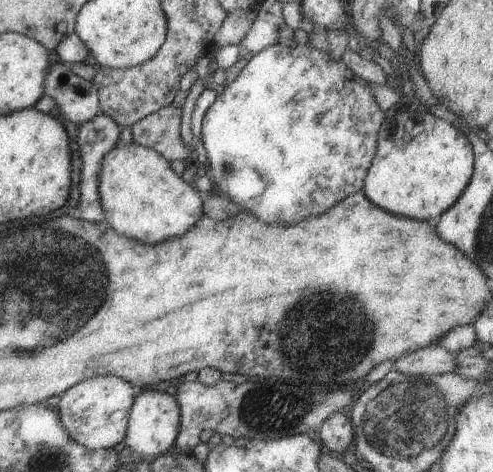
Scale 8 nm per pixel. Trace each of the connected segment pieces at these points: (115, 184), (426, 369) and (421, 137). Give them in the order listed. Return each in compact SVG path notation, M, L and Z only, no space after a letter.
M119 140L102 159L99 193L105 212L104 222L120 234L143 243L156 244L184 234L204 214L198 189L178 176L156 150Z
M438 343L404 353L395 359L393 368L409 375L439 375L454 371L455 354Z
M410 110L410 112L396 112L394 120L390 120L390 122L384 126L384 130L382 130L380 134L378 133L377 149L374 158L372 159L371 167L366 173L362 193L374 204L377 204L380 208L383 208L392 214L411 219L418 219L419 221L436 222L438 218L440 218L441 214L445 213L446 210L448 210L460 198L460 195L468 186L468 183L473 175L474 163L475 154L472 143L465 134L456 130L456 127L454 127L452 123L440 119L429 112L412 112L412 110Z

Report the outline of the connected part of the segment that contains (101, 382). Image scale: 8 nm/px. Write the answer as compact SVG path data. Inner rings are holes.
M100 375L67 388L56 408L70 438L92 450L109 449L125 440L129 412L136 395L133 385L122 377Z

